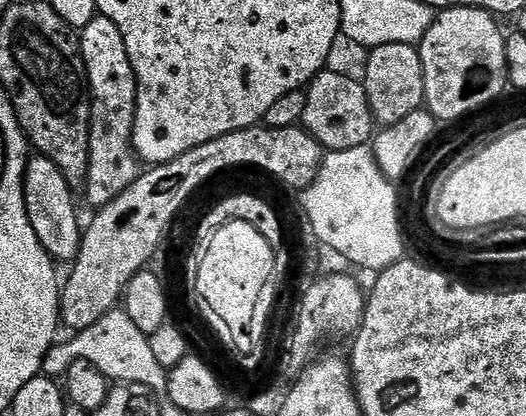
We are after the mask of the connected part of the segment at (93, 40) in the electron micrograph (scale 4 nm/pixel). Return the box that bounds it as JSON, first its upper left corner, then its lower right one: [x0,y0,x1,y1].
[80,16,140,208]

